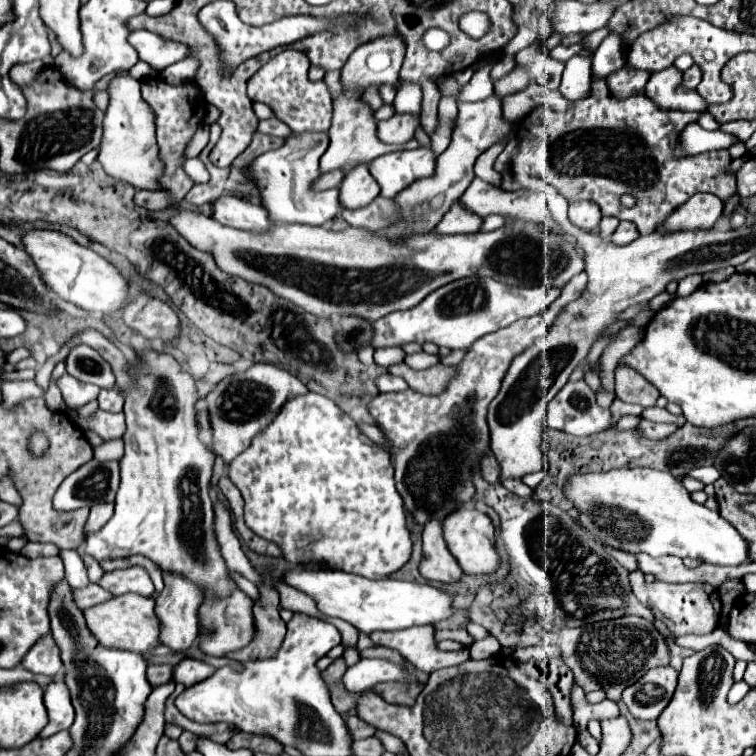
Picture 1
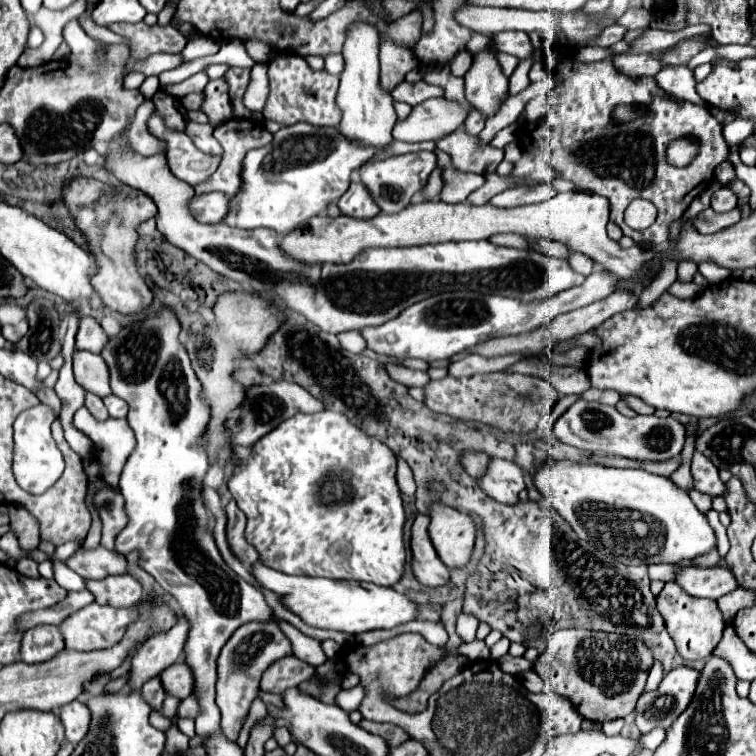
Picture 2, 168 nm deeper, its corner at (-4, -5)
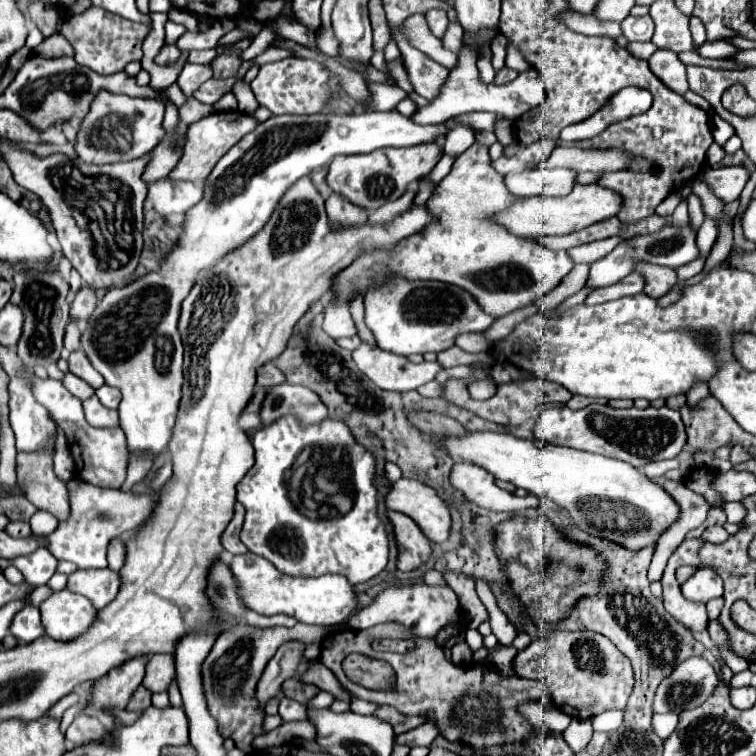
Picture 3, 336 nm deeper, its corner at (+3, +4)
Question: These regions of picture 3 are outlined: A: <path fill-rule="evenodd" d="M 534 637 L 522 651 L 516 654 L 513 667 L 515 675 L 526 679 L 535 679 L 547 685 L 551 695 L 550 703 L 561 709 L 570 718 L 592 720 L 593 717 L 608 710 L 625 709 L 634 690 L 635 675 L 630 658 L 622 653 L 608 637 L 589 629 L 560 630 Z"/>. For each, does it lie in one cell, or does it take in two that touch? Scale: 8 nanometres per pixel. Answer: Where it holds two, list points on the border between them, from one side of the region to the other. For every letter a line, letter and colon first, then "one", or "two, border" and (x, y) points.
A: one

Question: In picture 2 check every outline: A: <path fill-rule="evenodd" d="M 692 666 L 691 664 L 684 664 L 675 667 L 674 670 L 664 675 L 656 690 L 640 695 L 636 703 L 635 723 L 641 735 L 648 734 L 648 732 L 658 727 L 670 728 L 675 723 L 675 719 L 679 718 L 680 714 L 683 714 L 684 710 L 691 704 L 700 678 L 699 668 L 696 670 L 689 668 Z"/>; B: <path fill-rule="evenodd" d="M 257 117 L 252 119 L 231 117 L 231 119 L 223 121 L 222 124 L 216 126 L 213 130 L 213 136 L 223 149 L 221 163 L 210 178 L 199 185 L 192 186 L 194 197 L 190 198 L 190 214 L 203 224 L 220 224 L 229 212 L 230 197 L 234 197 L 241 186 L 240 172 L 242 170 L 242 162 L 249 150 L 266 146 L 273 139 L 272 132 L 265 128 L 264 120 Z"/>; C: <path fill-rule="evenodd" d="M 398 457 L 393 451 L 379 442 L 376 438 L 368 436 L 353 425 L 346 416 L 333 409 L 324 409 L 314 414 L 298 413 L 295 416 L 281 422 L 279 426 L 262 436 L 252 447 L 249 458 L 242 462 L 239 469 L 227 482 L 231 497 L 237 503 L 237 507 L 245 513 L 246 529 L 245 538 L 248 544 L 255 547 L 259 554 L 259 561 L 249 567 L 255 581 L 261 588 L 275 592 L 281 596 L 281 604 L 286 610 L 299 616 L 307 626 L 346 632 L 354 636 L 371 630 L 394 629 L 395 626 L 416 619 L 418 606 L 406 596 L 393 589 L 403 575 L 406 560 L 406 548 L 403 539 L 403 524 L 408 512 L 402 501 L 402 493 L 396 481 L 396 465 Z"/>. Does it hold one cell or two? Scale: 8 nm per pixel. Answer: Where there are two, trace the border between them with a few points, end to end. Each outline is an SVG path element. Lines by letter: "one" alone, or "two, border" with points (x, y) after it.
A: one
B: two, border (194, 194), (222, 190), (229, 197)
C: two, border (258, 562), (260, 561), (269, 567), (292, 575), (355, 579), (392, 587)

